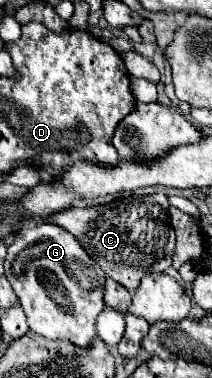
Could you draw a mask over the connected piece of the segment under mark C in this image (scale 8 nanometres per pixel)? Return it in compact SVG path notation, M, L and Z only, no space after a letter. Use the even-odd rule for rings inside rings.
M163 193L155 195L145 195L145 197L121 197L111 203L103 203L97 207L87 207L87 209L67 209L61 211L59 215L51 217L57 225L65 227L67 231L79 235L79 241L83 247L87 247L87 253L99 263L99 267L107 273L107 277L115 279L127 289L137 289L141 279L149 273L163 273L167 267L171 267L171 255L175 251L175 233L171 227L171 217L169 217L169 203Z

